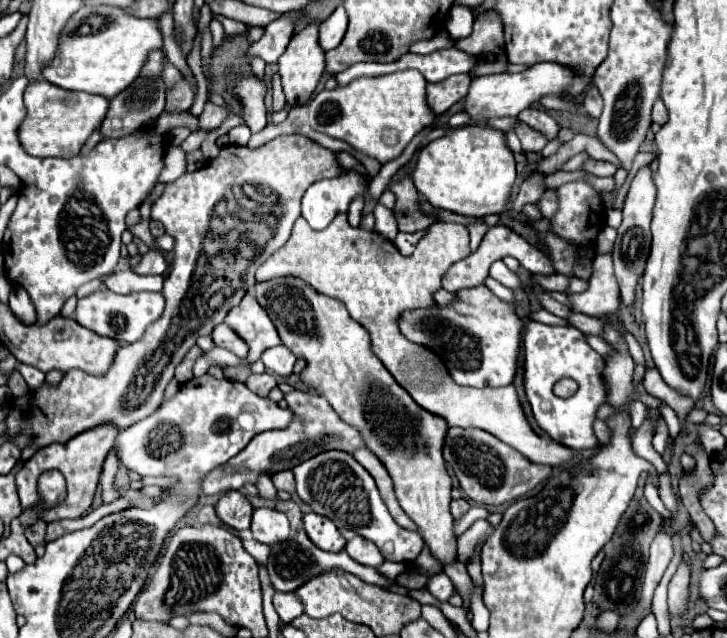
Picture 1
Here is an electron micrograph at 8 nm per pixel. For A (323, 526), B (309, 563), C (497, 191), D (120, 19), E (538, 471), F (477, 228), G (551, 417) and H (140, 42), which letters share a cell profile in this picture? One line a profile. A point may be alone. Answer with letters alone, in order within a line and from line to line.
A
B
C
D H
E
F
G

